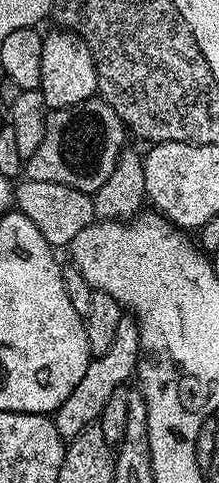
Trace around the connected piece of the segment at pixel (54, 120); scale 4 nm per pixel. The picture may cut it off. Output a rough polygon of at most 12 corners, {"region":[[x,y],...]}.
{"region":[[102,97],[48,110],[26,178],[94,196],[129,139]]}

